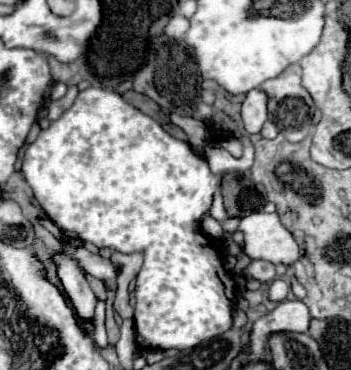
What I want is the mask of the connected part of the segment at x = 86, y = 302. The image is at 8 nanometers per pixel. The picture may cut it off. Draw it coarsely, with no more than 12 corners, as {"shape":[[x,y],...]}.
{"shape":[[54,255],[58,277],[78,317],[94,319],[96,295],[78,263]]}

